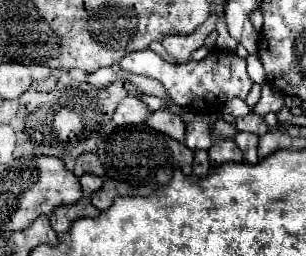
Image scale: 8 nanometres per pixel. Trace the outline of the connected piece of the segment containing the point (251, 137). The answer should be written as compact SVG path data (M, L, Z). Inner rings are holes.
M237 132L235 134L235 142L237 146L243 150L245 154L245 160L249 164L257 164L257 142L259 142L259 136L255 134L249 134L249 132Z

